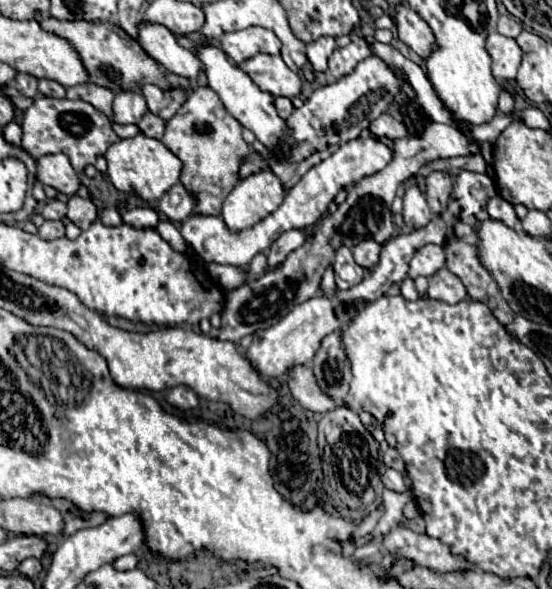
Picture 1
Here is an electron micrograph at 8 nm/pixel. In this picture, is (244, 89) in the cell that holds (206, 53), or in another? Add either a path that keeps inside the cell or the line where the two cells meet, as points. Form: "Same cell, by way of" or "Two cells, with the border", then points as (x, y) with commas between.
Same cell, by way of (225, 72)

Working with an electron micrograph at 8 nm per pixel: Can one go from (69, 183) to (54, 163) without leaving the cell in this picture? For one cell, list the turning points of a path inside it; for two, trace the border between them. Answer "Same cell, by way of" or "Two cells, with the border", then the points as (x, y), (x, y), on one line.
Same cell, by way of (60, 172)

